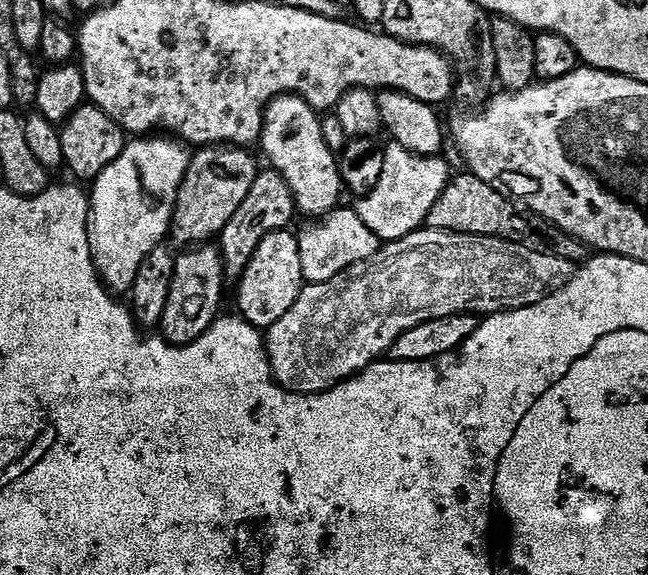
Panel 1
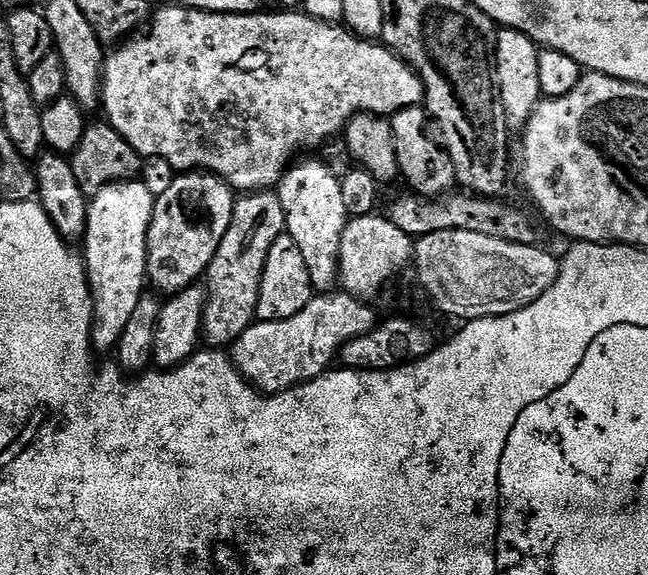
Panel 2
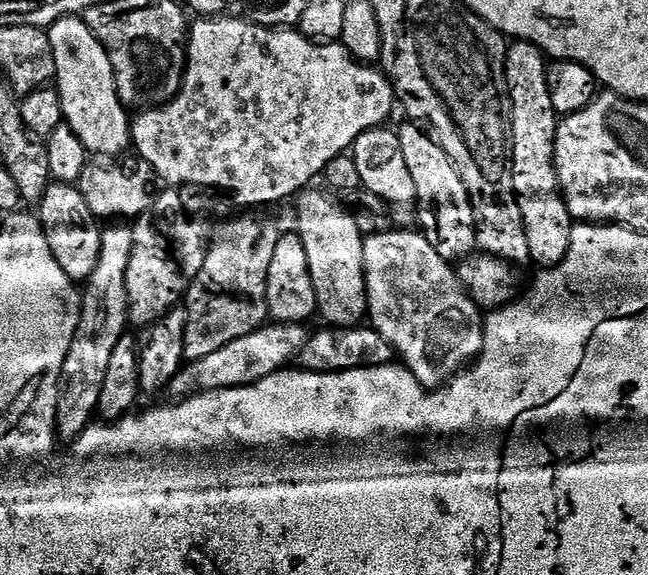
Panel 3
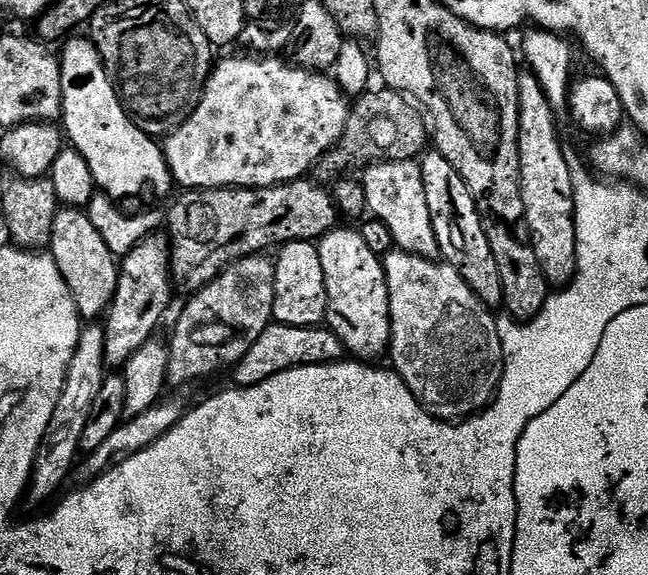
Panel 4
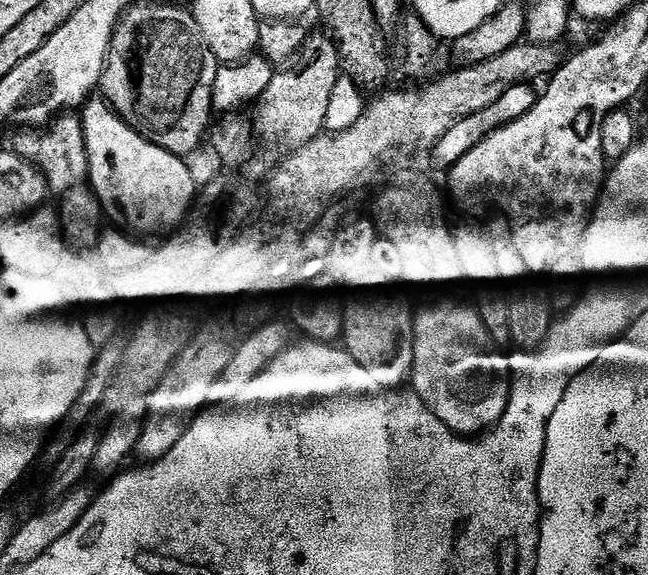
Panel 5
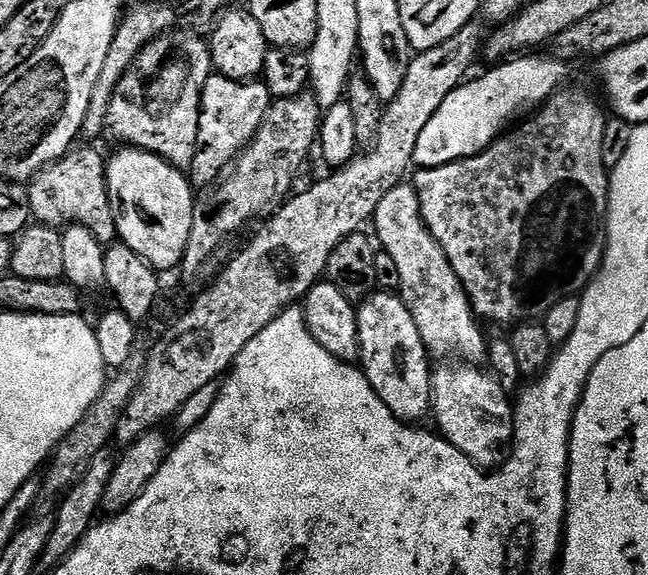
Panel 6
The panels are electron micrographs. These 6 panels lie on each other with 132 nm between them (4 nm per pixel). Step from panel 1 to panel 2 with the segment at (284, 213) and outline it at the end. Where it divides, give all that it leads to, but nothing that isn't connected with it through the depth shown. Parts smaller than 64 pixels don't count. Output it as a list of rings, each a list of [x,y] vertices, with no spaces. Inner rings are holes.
[[[275,191],[250,192],[237,199],[230,230],[226,230],[226,238],[222,238],[206,273],[208,301],[204,307],[202,336],[212,343],[209,345],[231,346],[254,323],[260,279],[262,270],[266,270],[270,246],[285,232],[282,202]]]

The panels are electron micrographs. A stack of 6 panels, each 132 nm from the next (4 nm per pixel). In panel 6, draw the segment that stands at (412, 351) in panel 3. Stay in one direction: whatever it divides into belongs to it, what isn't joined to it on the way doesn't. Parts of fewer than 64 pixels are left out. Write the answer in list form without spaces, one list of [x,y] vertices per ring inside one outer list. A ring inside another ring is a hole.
[[[444,362],[432,370],[432,411],[436,416],[435,427],[439,435],[449,440],[459,452],[466,454],[472,463],[481,470],[492,470],[504,463],[512,446],[512,413],[513,401],[509,393],[502,390],[498,380],[491,371],[475,364],[463,362]]]

